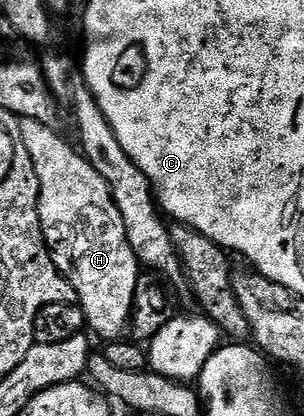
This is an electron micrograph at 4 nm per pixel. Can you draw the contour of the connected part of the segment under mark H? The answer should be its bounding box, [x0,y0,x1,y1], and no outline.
[20,119,142,341]

